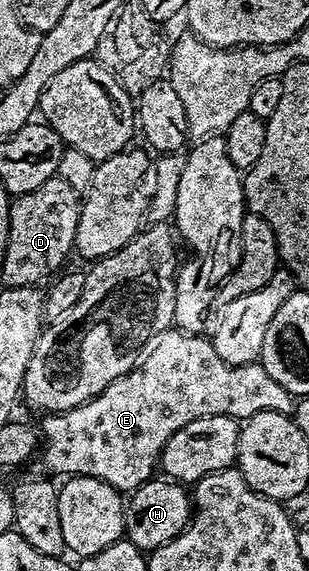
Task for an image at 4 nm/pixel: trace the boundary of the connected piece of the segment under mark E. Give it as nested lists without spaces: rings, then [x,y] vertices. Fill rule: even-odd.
[[[172,328],[155,341],[138,366],[133,367],[124,378],[118,378],[103,394],[73,410],[48,413],[41,427],[41,456],[43,454],[44,464],[55,474],[99,478],[115,490],[130,492],[142,482],[151,481],[167,441],[173,432],[185,428],[185,424],[214,414],[246,420],[262,410],[290,415],[293,396],[281,388],[269,372],[265,372],[262,364],[231,367],[217,356],[210,337],[185,334],[178,328]]]

